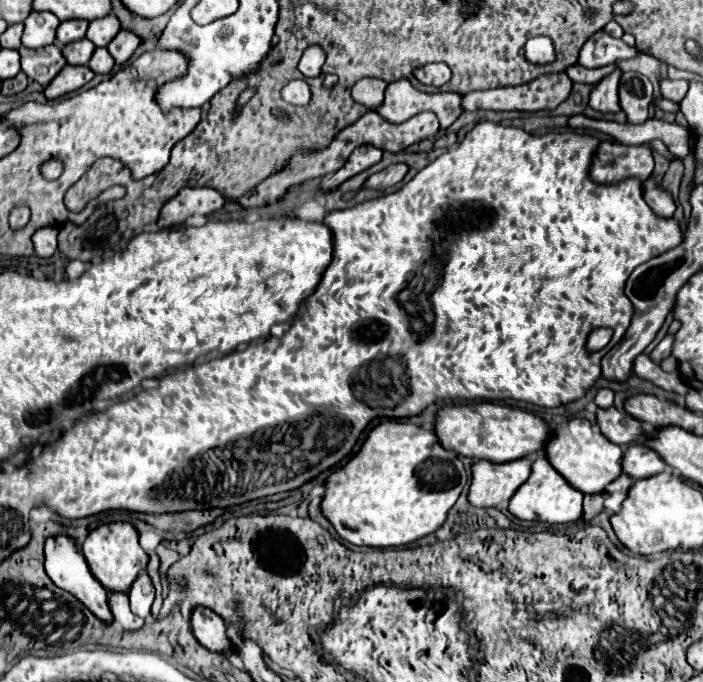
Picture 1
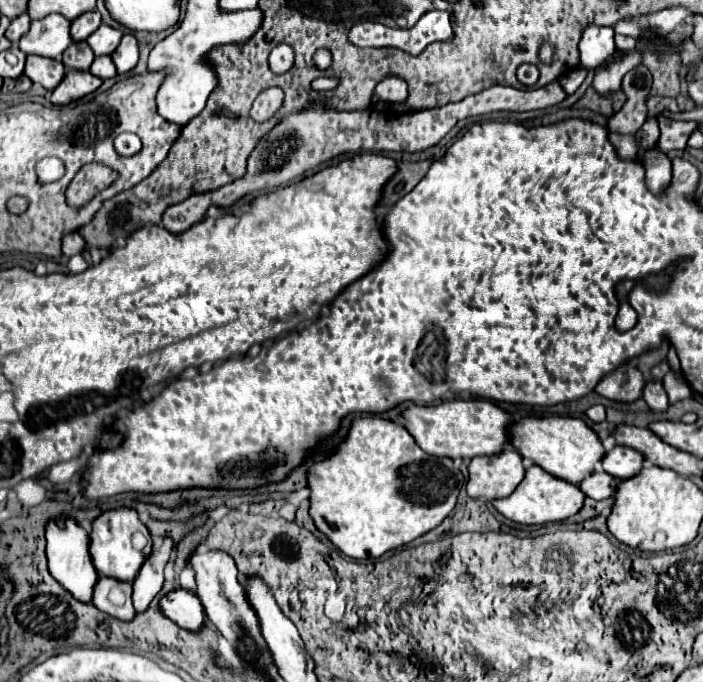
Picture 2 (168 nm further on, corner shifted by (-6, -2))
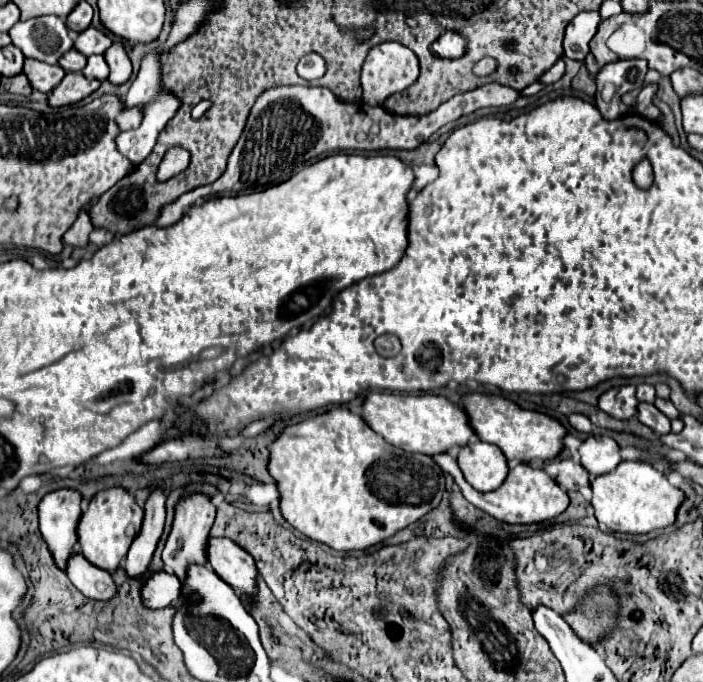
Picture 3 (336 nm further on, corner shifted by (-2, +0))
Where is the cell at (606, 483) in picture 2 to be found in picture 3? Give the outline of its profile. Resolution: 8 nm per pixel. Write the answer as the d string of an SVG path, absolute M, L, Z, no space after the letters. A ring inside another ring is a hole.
M558 460L558 474L554 480L566 492L570 490L578 490L582 494L590 492L590 478L588 478L588 472L580 466L580 462Z

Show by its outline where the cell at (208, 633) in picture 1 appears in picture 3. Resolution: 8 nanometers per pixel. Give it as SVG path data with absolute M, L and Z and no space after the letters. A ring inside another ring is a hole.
M156 572L142 584L142 602L146 608L166 608L180 598L180 580L168 572Z

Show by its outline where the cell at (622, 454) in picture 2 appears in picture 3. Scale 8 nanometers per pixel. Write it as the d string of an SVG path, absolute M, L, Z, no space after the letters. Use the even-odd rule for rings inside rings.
M588 436L578 448L580 464L590 476L612 472L622 462L618 450L620 446L610 436Z

